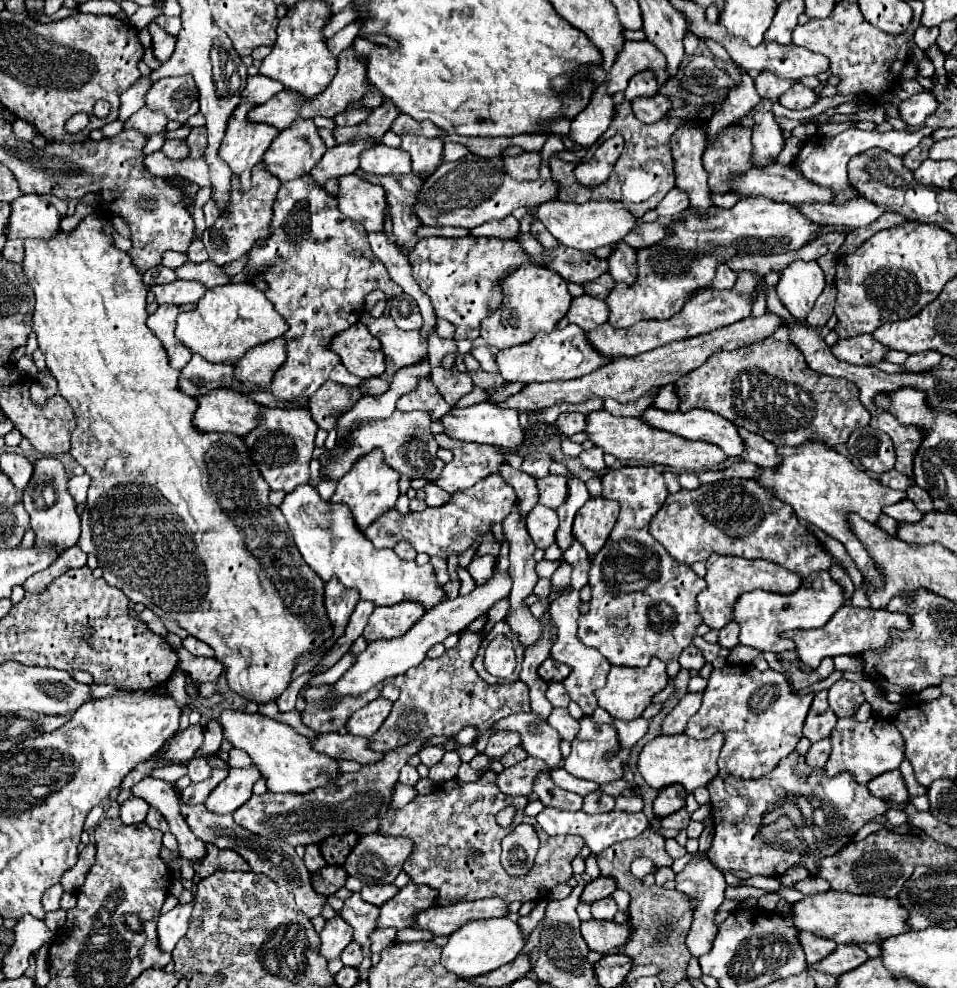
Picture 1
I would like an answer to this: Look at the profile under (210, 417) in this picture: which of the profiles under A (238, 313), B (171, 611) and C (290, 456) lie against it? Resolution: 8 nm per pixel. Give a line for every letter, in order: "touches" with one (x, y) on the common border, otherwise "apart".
A: apart
B: touches (210, 431)
C: touches (259, 423)

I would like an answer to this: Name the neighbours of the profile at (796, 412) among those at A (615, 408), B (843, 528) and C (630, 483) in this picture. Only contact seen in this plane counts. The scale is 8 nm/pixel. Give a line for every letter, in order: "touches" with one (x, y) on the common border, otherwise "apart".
A: apart
B: touches (805, 443)
C: apart

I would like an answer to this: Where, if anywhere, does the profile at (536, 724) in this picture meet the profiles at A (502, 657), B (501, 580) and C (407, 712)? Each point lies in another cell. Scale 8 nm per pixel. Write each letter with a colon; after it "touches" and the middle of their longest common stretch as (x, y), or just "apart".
A: apart
B: apart
C: touches (504, 717)

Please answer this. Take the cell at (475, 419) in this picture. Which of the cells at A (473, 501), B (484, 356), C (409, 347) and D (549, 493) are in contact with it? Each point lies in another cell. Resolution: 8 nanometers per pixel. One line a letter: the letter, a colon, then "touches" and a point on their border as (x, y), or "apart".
A: apart
B: apart
C: apart
D: apart

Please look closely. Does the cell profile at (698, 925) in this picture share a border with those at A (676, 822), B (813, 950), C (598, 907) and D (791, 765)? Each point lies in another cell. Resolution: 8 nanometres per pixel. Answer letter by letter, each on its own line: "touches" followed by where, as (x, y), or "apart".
A: apart
B: apart
C: apart
D: touches (714, 864)

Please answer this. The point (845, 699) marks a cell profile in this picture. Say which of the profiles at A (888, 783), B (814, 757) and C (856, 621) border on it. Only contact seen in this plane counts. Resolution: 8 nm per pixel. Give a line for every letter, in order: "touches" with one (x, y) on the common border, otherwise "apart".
A: apart
B: apart
C: apart

